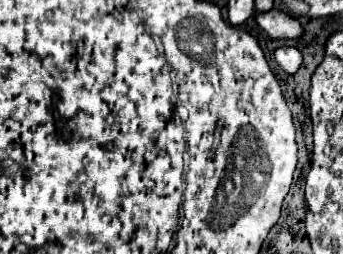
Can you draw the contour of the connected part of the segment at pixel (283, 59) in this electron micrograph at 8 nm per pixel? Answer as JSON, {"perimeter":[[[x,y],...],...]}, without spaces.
{"perimeter":[[[280,47],[280,49],[276,49],[274,59],[288,75],[294,75],[302,65],[302,53],[296,47]]]}

